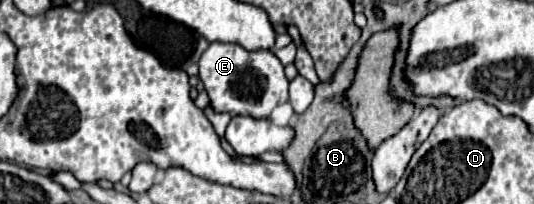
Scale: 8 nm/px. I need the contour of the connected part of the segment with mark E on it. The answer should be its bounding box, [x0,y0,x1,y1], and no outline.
[199,43,289,119]

